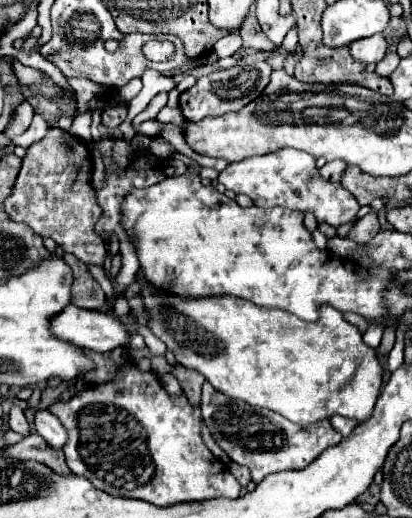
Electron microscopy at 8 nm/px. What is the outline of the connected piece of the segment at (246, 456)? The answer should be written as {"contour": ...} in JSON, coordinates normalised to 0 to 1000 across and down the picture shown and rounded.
{"contour":[[[502,736],[493,739],[493,763],[483,790],[493,797],[493,813],[507,824],[522,855],[580,898],[604,902],[609,925],[619,932],[633,932],[648,917],[672,909],[721,909],[740,905],[750,894],[760,894],[794,863],[808,863],[828,851],[828,836],[803,824],[799,813],[760,817],[755,824],[721,820],[692,805],[682,805],[667,793],[614,786],[595,774],[561,770]]]}

